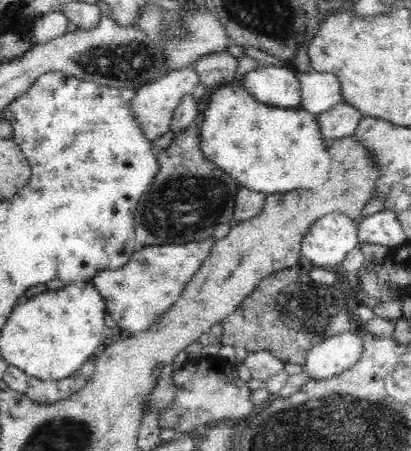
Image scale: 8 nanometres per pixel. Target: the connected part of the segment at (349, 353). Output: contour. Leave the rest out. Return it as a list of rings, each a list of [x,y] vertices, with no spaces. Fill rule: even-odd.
[[[353,332],[327,338],[318,346],[313,346],[303,367],[310,379],[324,380],[344,374],[359,360],[365,348],[365,339]]]

